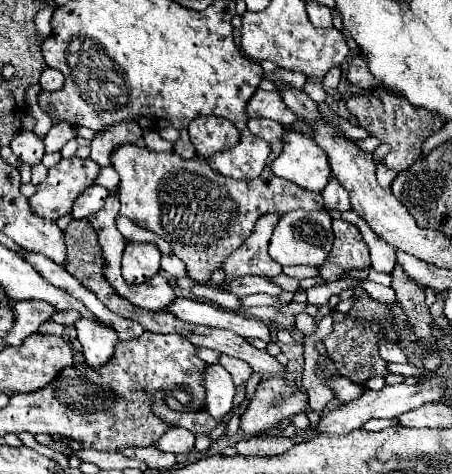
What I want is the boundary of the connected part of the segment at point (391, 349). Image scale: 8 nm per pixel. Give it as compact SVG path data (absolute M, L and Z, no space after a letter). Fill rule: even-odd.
M380 338L380 356L386 362L400 362L400 364L406 362L406 356L400 350L400 346L394 344L394 342L390 342L390 340L386 340L386 338Z

